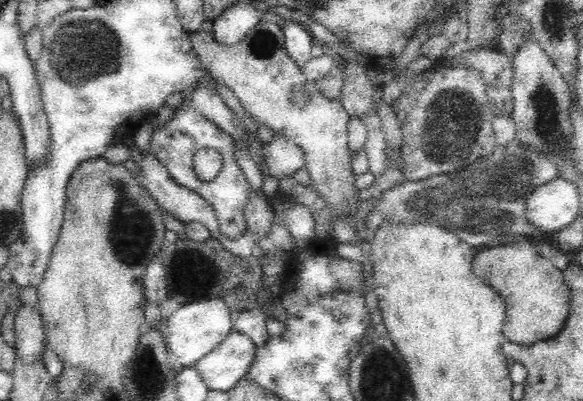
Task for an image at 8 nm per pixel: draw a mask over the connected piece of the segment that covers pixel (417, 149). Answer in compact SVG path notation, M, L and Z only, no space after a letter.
M464 66L432 70L426 88L400 122L404 142L399 156L395 157L405 180L416 182L434 175L456 172L492 154L497 146L494 120L486 86L478 70L466 70Z

